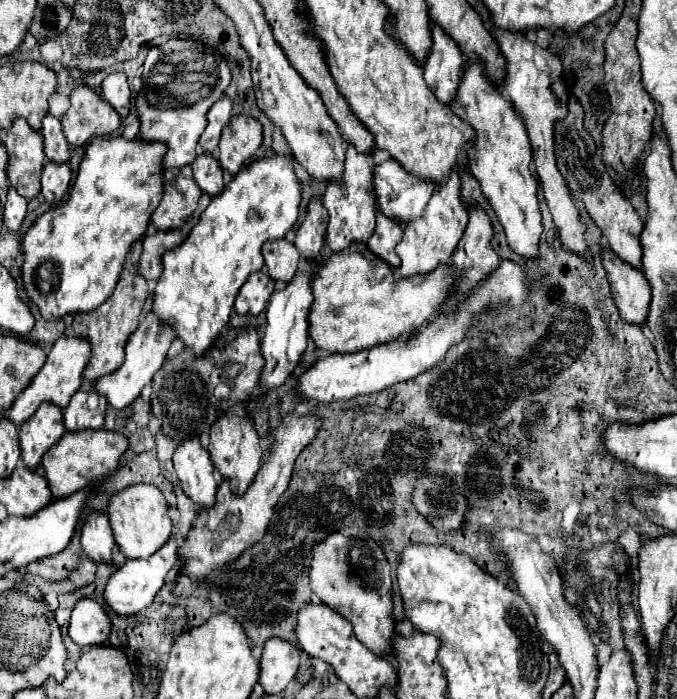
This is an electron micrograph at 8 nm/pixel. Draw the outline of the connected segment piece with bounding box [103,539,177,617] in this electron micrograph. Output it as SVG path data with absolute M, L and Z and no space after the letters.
M169 539L167 545L163 545L155 555L151 555L151 557L145 559L145 561L141 561L141 559L127 559L125 565L119 567L119 569L111 575L111 579L109 579L109 583L107 583L105 593L103 593L105 603L107 603L117 615L131 617L131 615L139 613L141 609L145 609L145 607L153 601L155 593L163 587L163 579L165 579L167 571L169 571L171 567L175 567L175 561L177 561L177 545L173 543L173 539Z

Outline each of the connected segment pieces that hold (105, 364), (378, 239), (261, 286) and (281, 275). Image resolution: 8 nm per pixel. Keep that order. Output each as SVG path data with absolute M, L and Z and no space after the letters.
M129 255L127 263L123 265L123 271L121 271L121 277L119 277L119 283L117 283L117 289L113 291L113 295L103 305L99 305L95 311L73 315L73 325L67 327L65 335L91 339L91 353L93 355L91 355L91 361L85 369L85 379L95 381L101 375L113 373L113 369L117 369L121 365L121 361L125 359L127 339L139 325L139 315L141 315L147 295L149 295L147 279L139 275L139 265L133 263L133 259Z
M377 211L377 227L375 227L375 233L371 235L371 239L367 241L367 247L373 253L379 253L379 257L383 261L397 267L399 257L395 253L395 247L401 241L401 237L403 237L401 223L397 219L391 219L391 217L383 215L381 211Z
M265 269L253 273L235 299L235 311L239 315L259 315L267 309L273 289L275 281L265 273Z
M279 239L273 243L263 245L263 257L269 275L275 281L285 281L289 283L297 271L297 263L301 255L297 253L297 247L289 243L287 239Z

